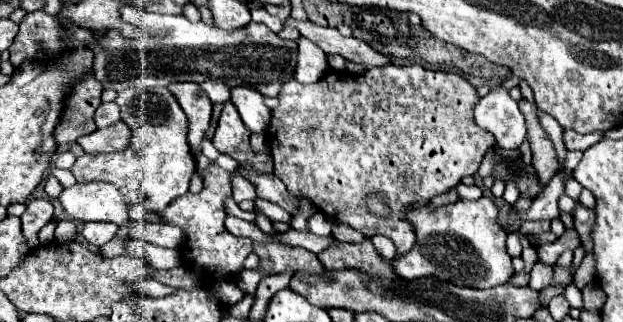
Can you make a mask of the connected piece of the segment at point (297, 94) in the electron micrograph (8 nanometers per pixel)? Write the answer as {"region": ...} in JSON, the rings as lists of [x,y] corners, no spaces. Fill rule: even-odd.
{"region":[[[420,65],[374,67],[374,69],[368,69],[364,75],[358,75],[358,77],[338,77],[334,71],[328,71],[326,75],[322,75],[322,79],[318,79],[316,83],[310,83],[310,85],[298,83],[296,79],[284,83],[280,93],[278,93],[278,99],[280,99],[280,105],[272,111],[272,121],[270,121],[268,133],[266,133],[268,143],[270,143],[270,153],[272,153],[272,159],[274,159],[274,175],[288,187],[290,193],[294,193],[296,197],[310,199],[330,219],[348,223],[350,227],[364,233],[366,237],[384,235],[384,237],[392,239],[394,245],[396,245],[396,257],[402,257],[404,253],[408,253],[416,243],[416,233],[414,233],[412,225],[406,221],[406,207],[410,207],[410,203],[428,203],[432,197],[442,195],[448,189],[456,187],[464,175],[474,175],[478,171],[478,165],[484,159],[484,153],[490,147],[494,147],[492,135],[488,131],[480,129],[474,123],[474,105],[480,97],[476,95],[474,87],[456,73],[430,71],[430,69],[424,69]],[[370,193],[382,193],[388,199],[390,213],[386,217],[376,217],[374,219],[374,213],[368,209],[368,195]]]}

